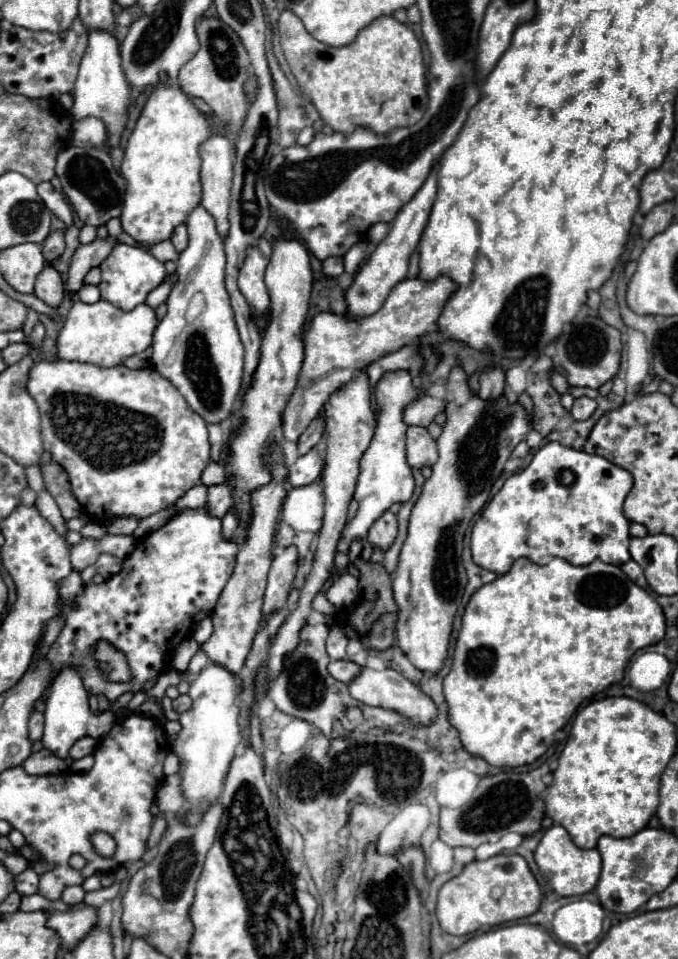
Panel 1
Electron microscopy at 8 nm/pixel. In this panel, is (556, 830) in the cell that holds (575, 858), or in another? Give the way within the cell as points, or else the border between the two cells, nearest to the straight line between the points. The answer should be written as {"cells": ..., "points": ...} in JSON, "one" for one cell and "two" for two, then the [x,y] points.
{"cells":"one","points":[[563,860],[552,843]]}

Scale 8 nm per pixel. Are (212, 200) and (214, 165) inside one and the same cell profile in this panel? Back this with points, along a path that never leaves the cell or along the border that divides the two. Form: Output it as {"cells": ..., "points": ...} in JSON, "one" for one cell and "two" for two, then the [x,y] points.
{"cells":"one","points":[[216,183]]}

